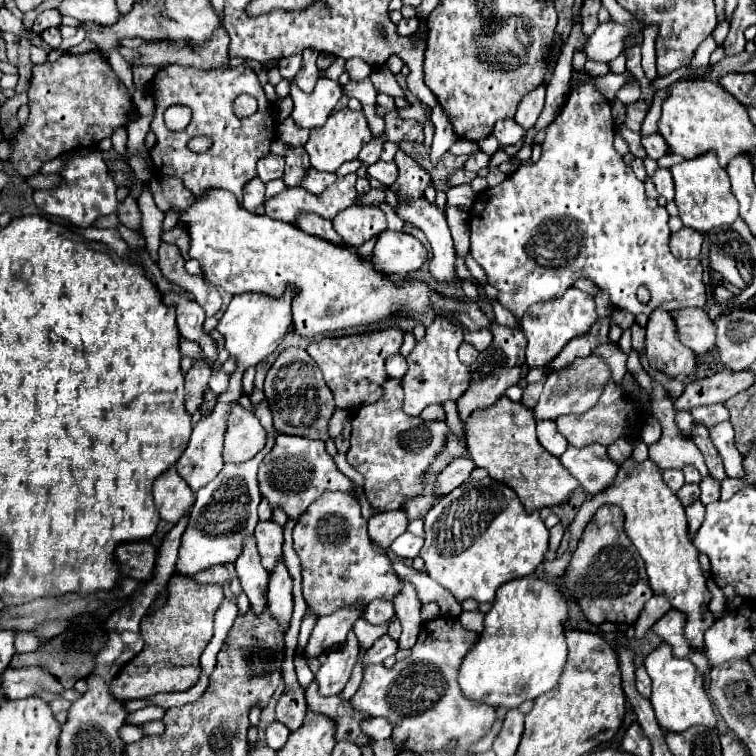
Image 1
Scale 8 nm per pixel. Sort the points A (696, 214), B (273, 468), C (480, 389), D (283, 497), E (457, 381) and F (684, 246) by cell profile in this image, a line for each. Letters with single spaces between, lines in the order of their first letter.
A
B D
C
E
F

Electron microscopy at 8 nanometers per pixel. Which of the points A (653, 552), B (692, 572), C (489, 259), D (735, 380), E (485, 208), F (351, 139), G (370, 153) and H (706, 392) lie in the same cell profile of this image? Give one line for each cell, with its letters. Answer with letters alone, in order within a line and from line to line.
A B
C E
D H
F
G

